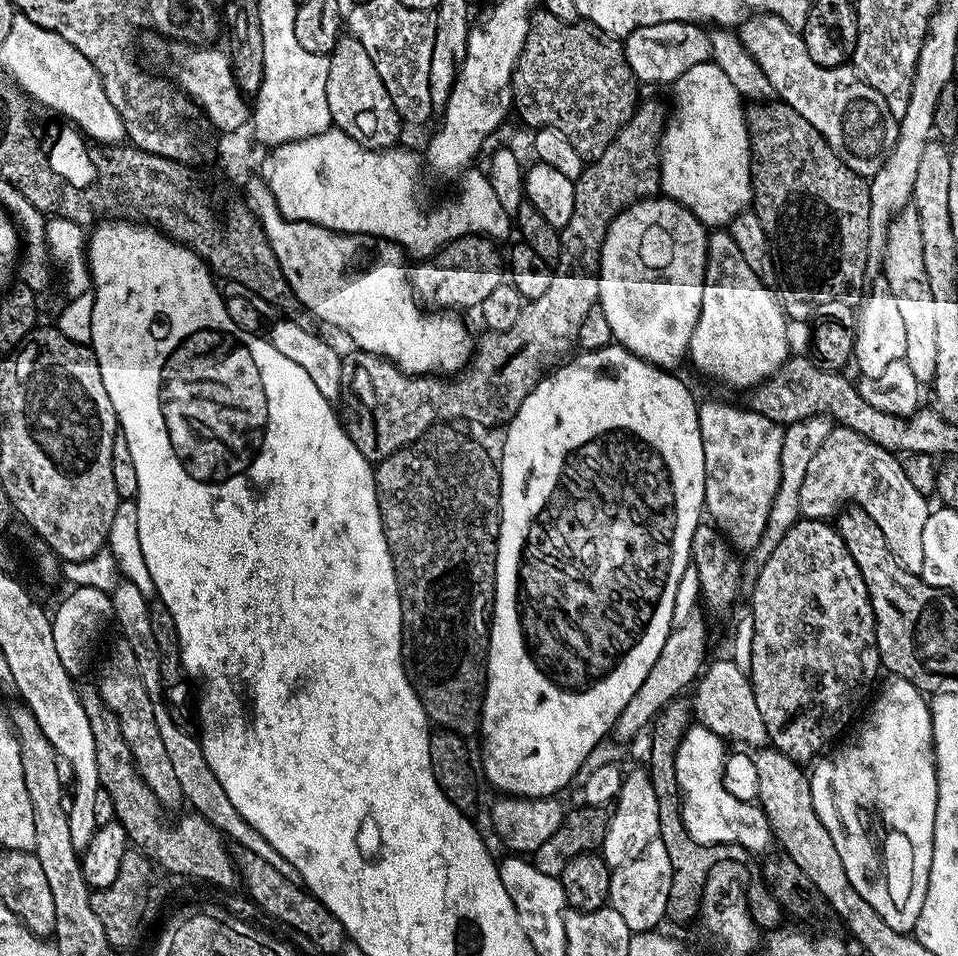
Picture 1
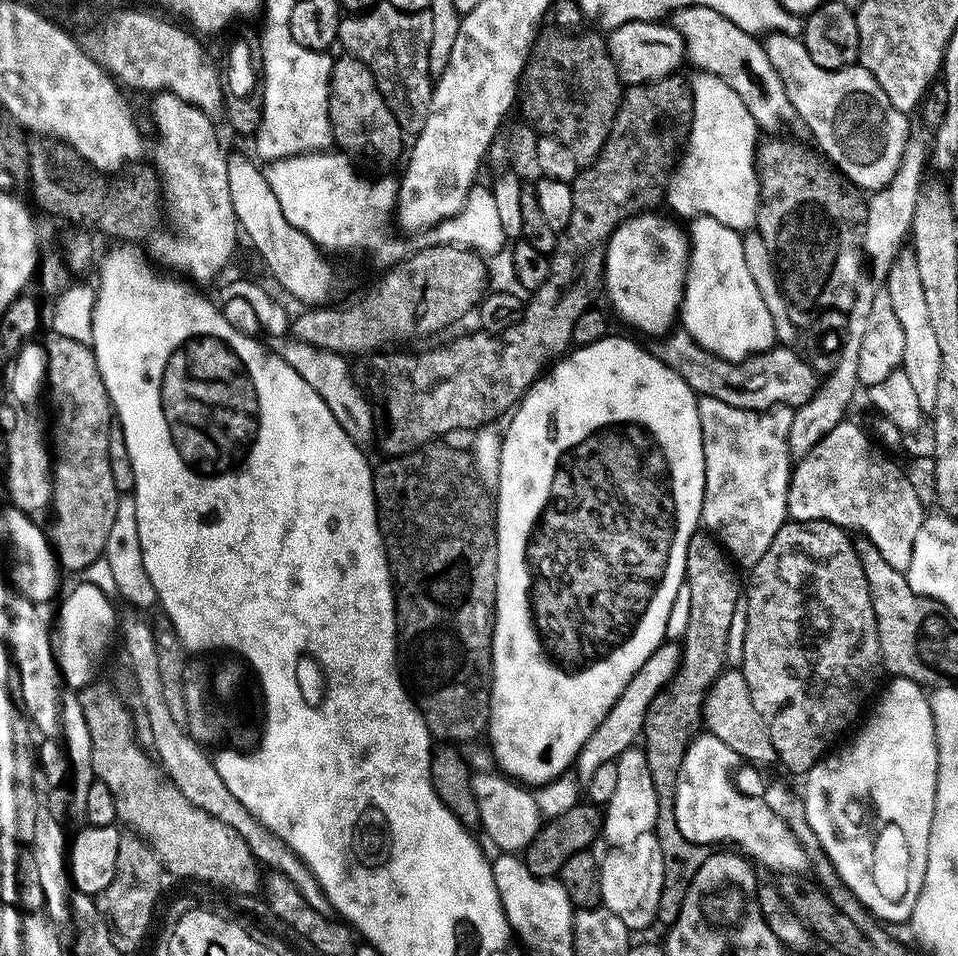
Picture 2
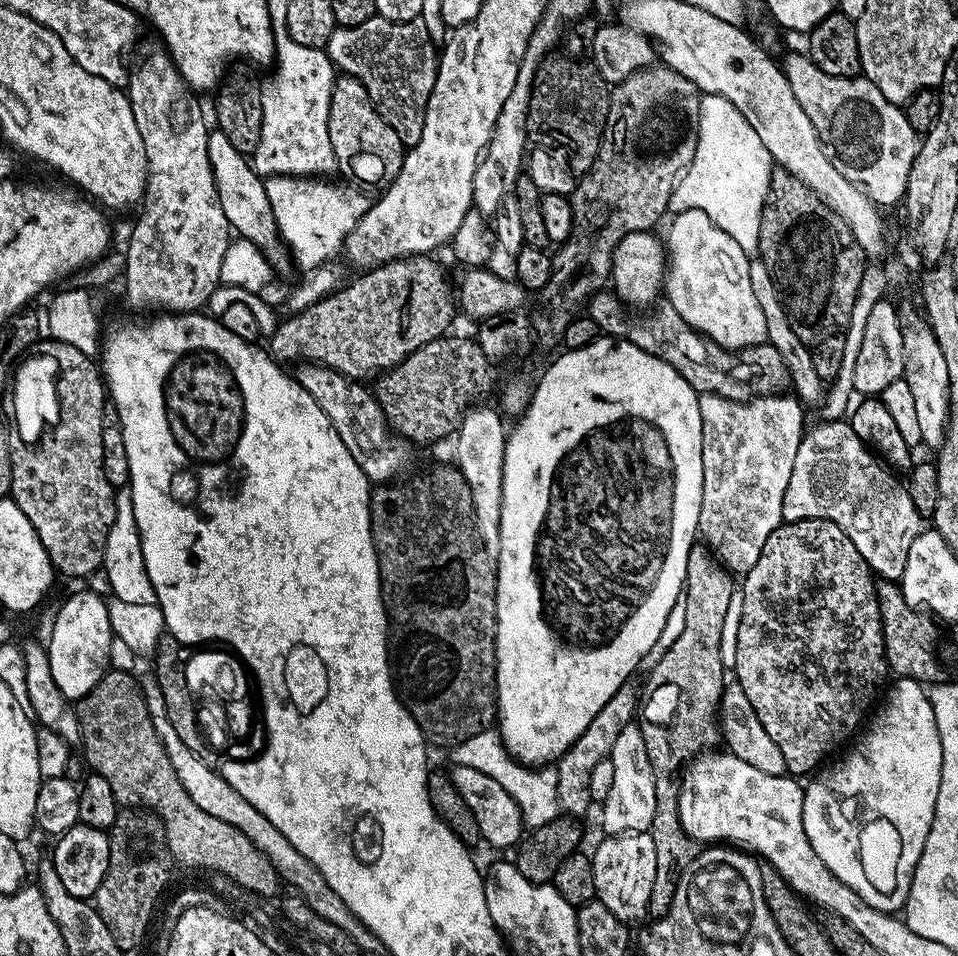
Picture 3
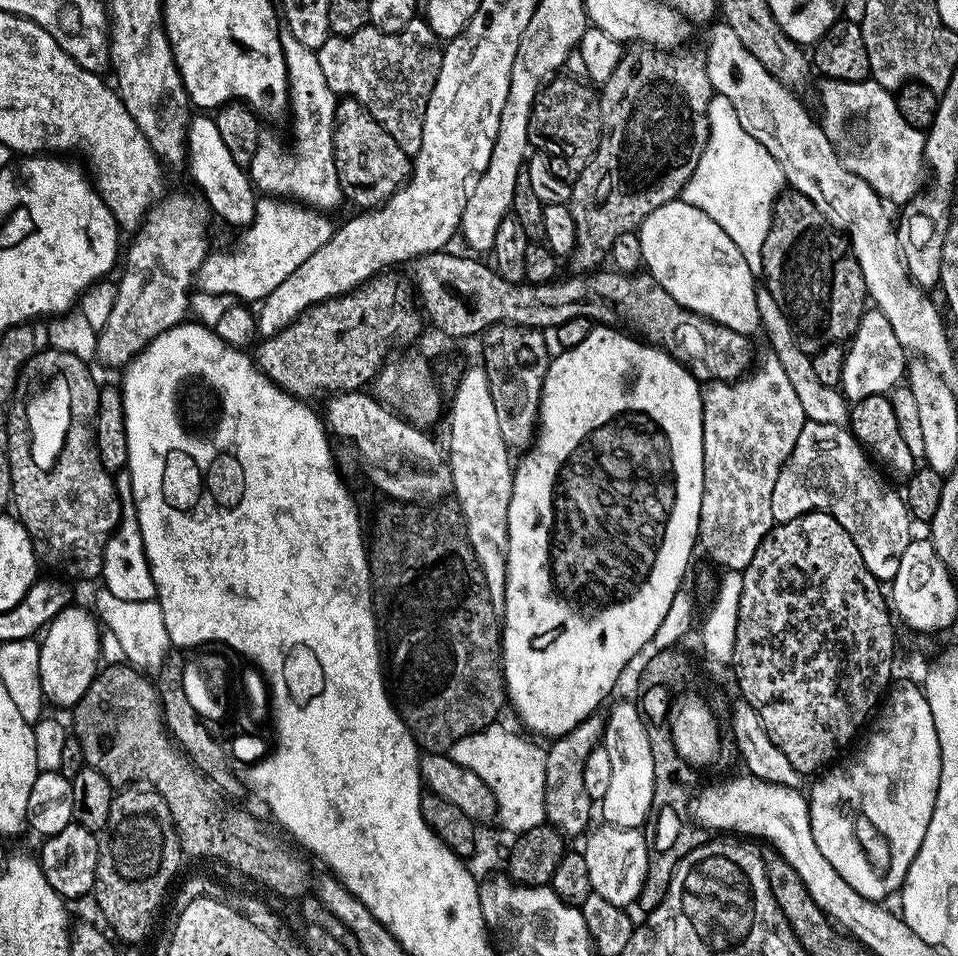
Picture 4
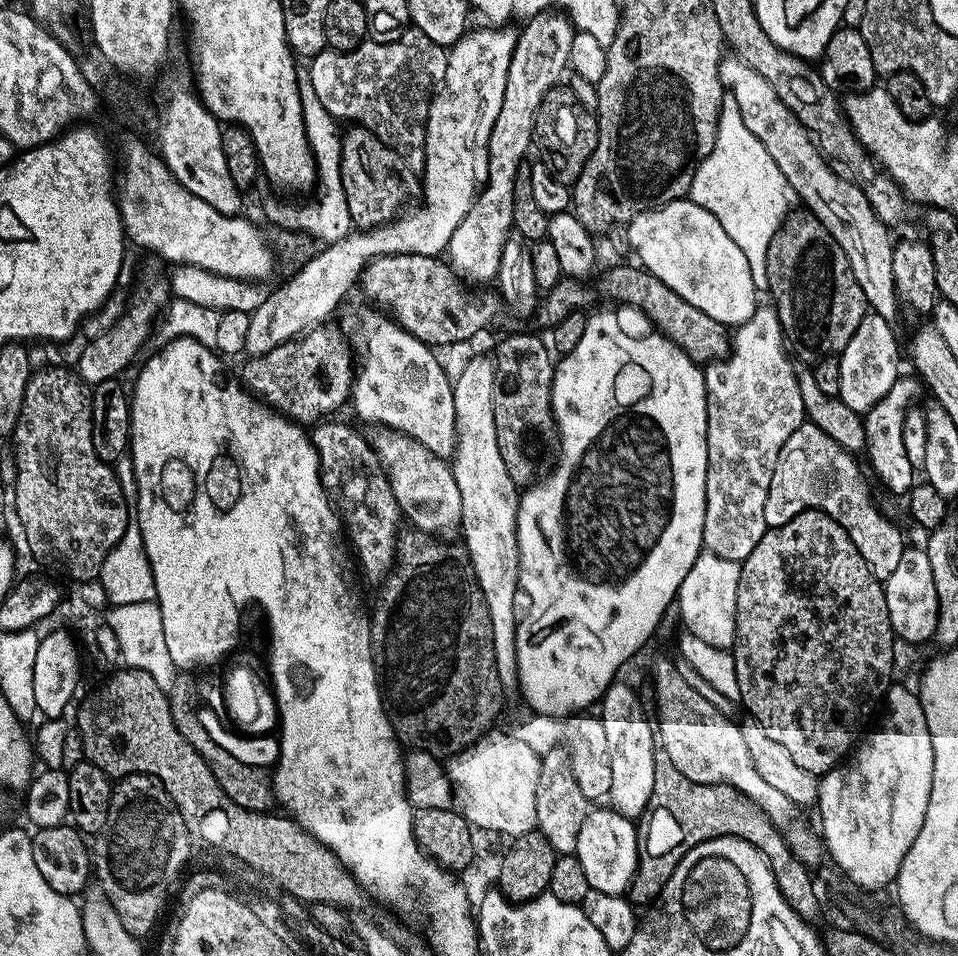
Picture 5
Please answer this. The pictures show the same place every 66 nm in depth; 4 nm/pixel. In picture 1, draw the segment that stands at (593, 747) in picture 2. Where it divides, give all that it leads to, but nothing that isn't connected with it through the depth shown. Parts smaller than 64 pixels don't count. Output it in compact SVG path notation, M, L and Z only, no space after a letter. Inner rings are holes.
M700 612L693 613L685 623L673 627L672 632L667 636L667 640L662 651L658 656L658 662L650 666L650 674L646 674L646 682L626 702L626 708L616 719L614 736L617 741L627 742L626 740L634 737L644 728L647 729L660 711L672 700L681 695L683 688L691 689L695 685L702 669L705 667L706 642L708 640L708 628Z

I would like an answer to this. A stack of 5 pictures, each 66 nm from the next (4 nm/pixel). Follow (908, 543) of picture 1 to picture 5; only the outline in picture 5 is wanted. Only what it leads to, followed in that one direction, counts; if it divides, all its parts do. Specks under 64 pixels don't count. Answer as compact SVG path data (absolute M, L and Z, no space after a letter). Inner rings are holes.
M810 422L802 423L778 454L774 478L770 478L770 494L766 494L766 522L777 528L790 518L809 510L825 512L844 527L850 542L862 554L870 570L881 582L894 574L906 547L904 536L876 509L872 492L856 465L857 457L848 452L830 434L818 430Z

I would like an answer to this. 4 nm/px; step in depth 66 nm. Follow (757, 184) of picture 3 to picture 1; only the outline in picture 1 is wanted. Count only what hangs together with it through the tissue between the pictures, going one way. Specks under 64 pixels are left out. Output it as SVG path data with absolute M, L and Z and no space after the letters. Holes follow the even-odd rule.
M714 62L690 66L690 70L686 70L686 74L682 74L676 79L676 83L671 85L670 92L676 95L676 112L674 108L660 137L660 192L669 200L679 200L680 203L686 205L706 226L727 226L752 202L752 147L748 144L748 122L745 105L740 105L742 103L741 94L734 86L734 82L730 82L730 78L726 78L726 74Z

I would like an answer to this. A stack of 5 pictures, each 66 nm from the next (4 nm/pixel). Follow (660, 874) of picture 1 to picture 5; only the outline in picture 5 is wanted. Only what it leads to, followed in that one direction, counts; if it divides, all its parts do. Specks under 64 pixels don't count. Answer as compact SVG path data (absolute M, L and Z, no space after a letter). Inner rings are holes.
M596 806L589 811L582 830L578 830L578 846L575 856L582 862L582 871L586 873L586 882L590 882L592 891L624 896L636 873L636 864L640 861L641 841L636 828L629 817L617 812L611 806Z

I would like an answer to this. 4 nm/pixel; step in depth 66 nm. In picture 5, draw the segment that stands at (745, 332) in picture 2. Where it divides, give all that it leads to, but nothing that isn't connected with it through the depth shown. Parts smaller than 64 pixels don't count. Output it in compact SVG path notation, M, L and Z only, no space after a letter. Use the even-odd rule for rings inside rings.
M690 198L675 200L661 208L640 212L626 225L631 251L639 263L654 274L674 294L682 294L690 306L698 306L702 314L710 314L719 324L739 326L745 324L758 307L758 290L750 278L750 262L738 250L734 238L722 230L722 222L702 210Z

